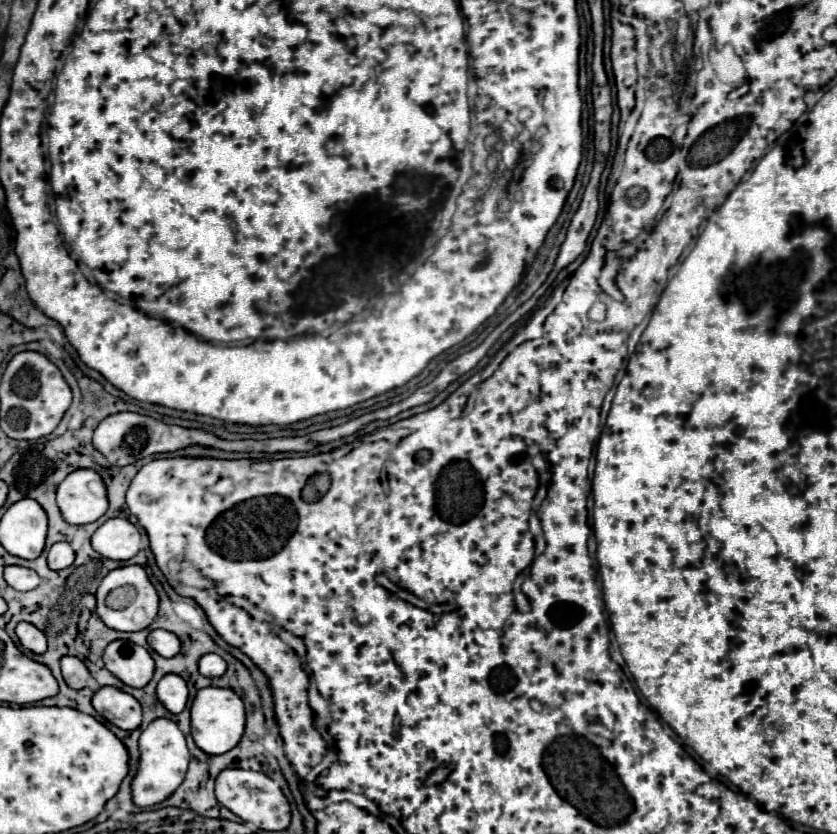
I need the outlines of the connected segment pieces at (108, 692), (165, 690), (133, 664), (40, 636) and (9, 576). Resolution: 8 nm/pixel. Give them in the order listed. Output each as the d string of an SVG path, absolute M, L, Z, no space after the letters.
M102 686L96 690L92 696L92 706L102 718L122 730L134 730L142 722L140 702L114 686Z
M166 674L160 682L158 682L158 700L172 712L172 714L180 714L186 708L188 702L188 686L184 682L182 676L176 674Z
M116 640L106 646L104 652L106 668L132 688L142 688L152 680L154 660L150 652L128 640Z
M18 622L16 626L16 636L20 640L20 644L28 650L32 650L34 654L42 654L46 650L46 636L42 630L38 630L34 624L30 622Z
M6 566L4 570L4 580L14 588L14 590L34 590L40 584L40 576L30 570L30 568L22 568L22 566Z

